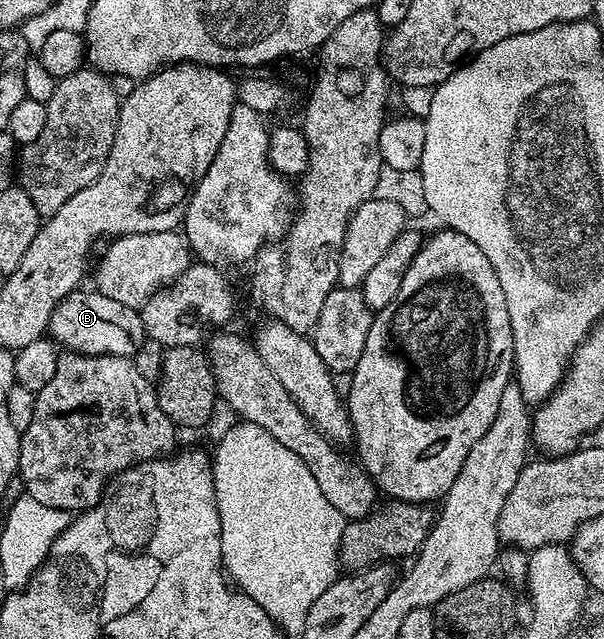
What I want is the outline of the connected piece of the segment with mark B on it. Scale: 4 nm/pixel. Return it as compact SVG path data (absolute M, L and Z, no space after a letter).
M79 288L69 294L50 317L48 334L59 347L76 354L111 354L130 358L145 341L146 333L141 313L133 306L120 304L120 300L99 294L97 289Z

